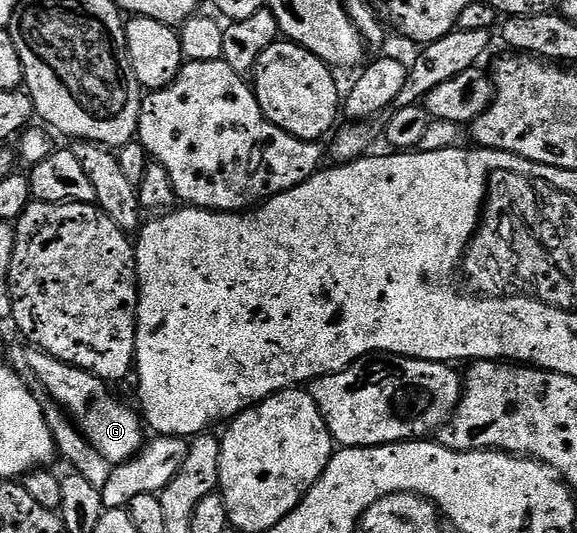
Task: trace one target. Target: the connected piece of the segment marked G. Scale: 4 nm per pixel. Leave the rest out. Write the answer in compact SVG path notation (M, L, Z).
M34 345L27 347L28 351L24 354L24 362L32 369L34 377L40 381L40 386L49 394L51 401L59 406L61 410L67 412L74 419L84 438L106 460L113 466L129 462L130 459L141 453L146 430L145 423L141 415L135 409L123 406L118 399L112 398L109 383L103 378L95 378L93 374L88 374L80 370L77 366L66 364L50 352Z

